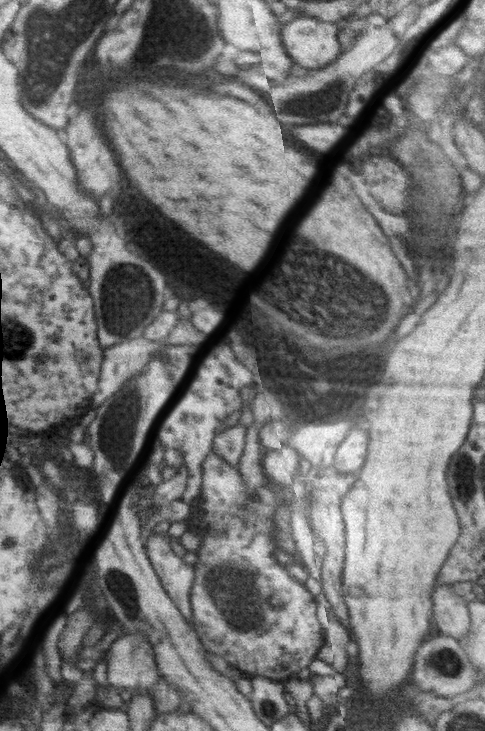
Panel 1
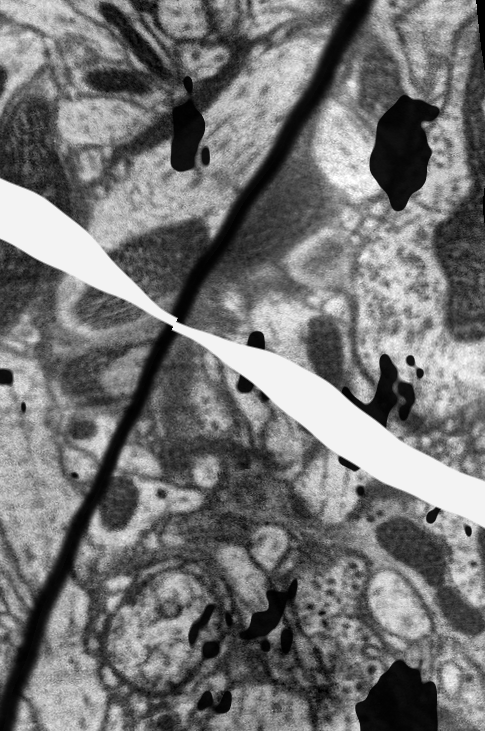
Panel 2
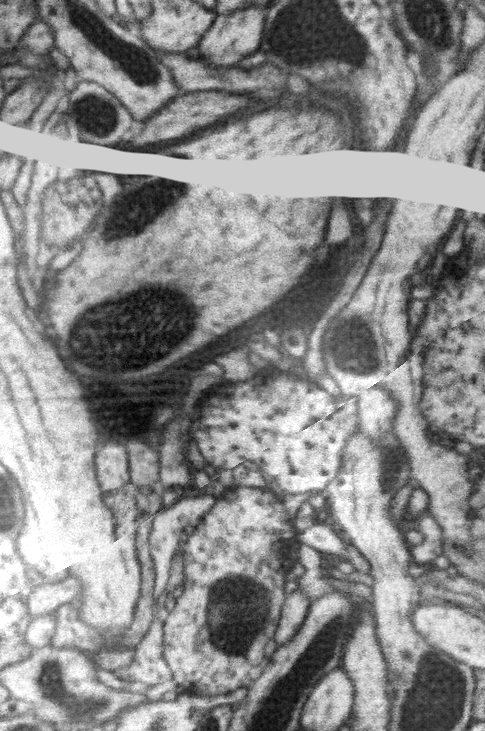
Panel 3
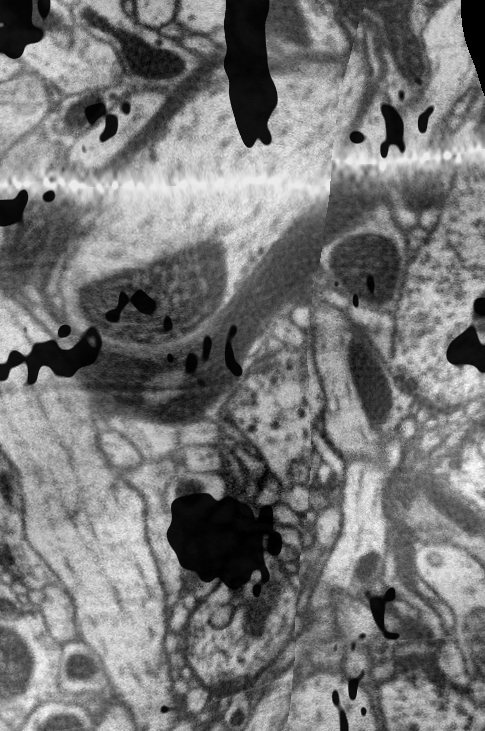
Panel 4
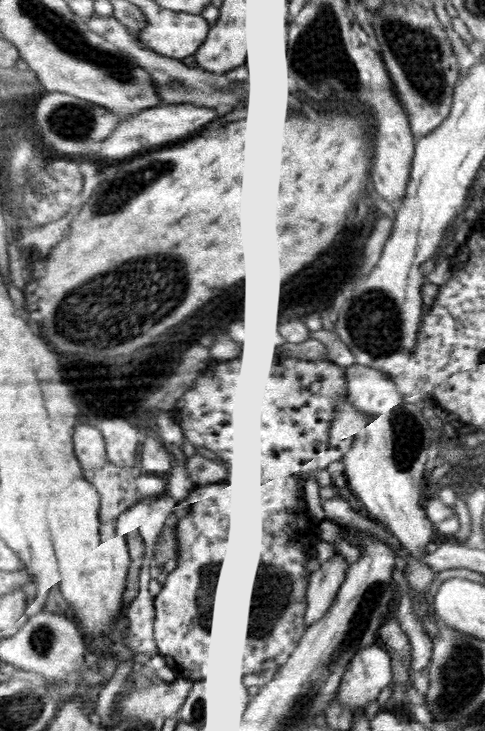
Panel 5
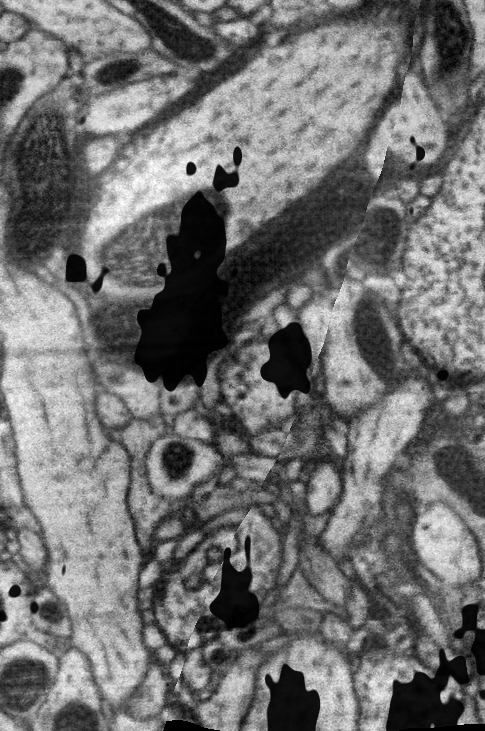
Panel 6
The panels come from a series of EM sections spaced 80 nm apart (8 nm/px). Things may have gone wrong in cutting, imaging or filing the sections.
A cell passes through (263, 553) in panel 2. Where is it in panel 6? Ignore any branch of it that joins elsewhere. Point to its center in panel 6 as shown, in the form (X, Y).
(325, 486)

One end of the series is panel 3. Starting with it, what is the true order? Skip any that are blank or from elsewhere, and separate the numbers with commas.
3, 5, 1, 4, 6, 2

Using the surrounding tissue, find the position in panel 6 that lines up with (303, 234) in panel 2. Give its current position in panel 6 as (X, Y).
(350, 234)

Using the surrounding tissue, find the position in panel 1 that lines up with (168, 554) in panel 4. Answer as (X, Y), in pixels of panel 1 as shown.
(330, 558)

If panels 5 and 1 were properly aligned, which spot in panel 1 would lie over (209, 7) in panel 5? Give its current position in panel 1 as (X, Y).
(283, 17)

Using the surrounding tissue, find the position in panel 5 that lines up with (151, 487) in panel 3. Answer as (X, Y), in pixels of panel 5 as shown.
(132, 472)

